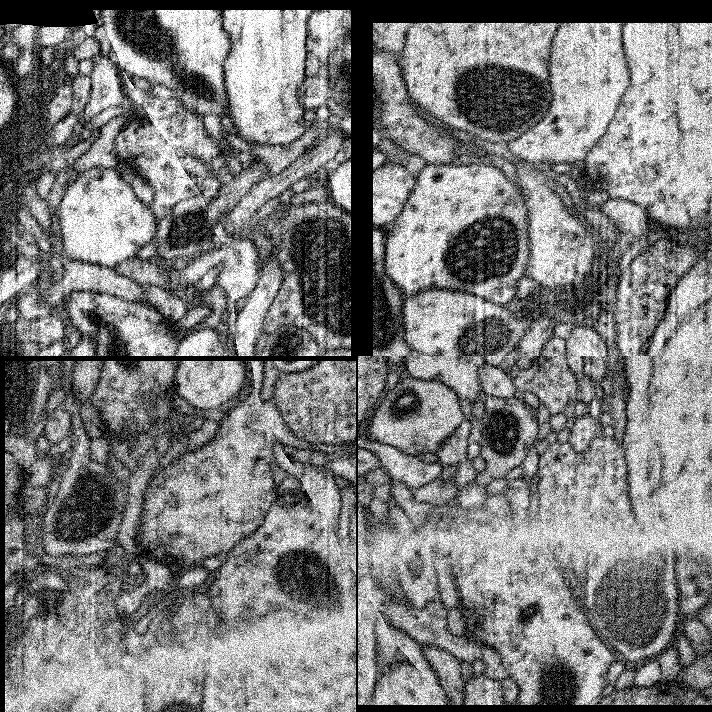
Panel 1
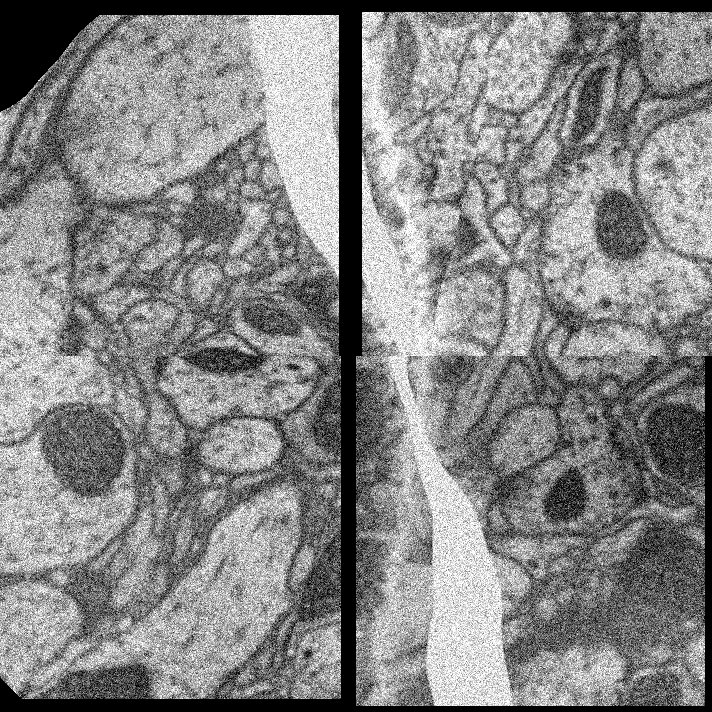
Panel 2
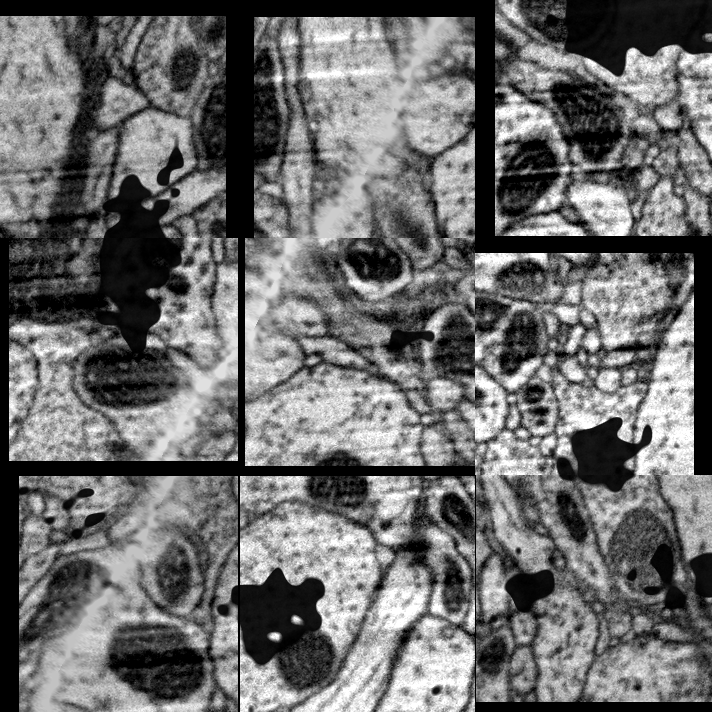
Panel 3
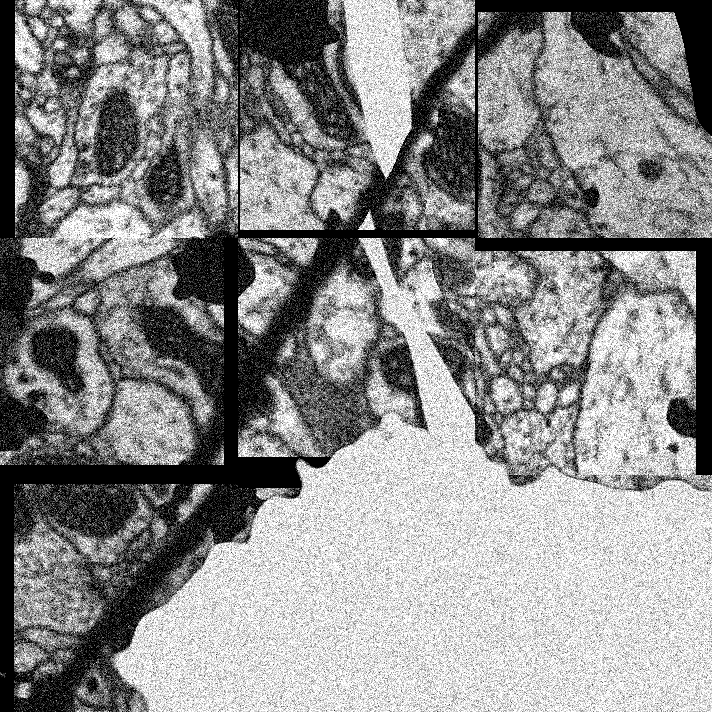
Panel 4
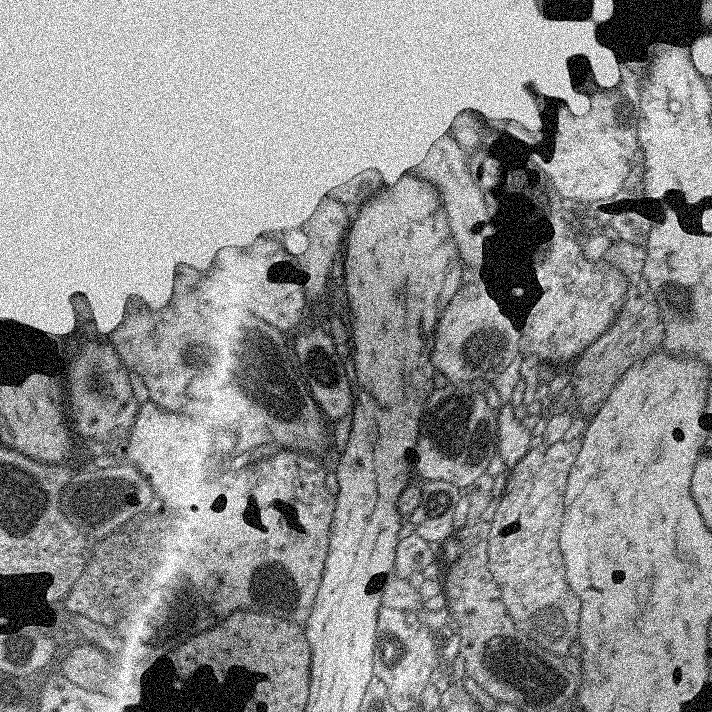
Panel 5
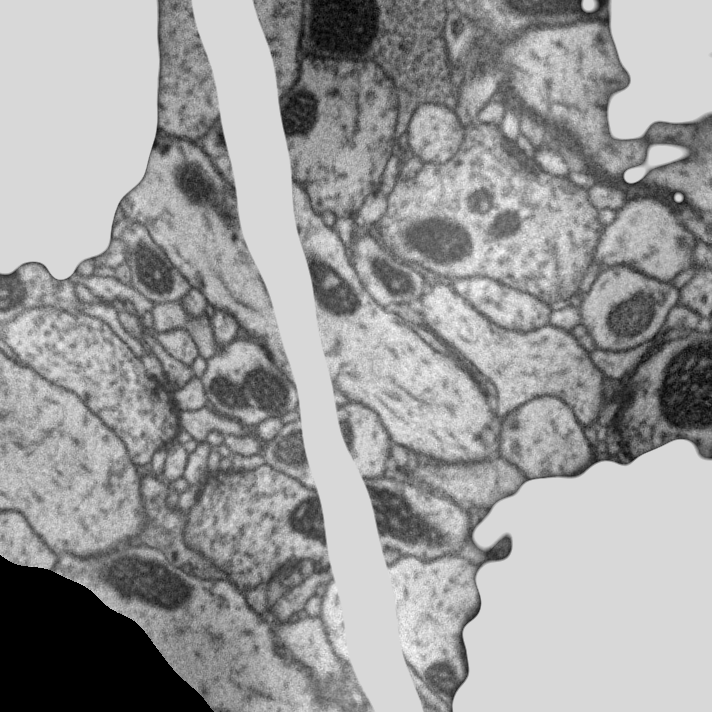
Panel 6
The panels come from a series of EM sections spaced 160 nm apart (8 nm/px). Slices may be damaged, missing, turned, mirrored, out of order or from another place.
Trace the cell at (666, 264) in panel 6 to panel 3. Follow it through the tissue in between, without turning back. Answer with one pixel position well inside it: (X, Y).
(155, 148)

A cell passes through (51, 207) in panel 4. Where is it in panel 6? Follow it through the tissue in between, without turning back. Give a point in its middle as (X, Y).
(702, 293)

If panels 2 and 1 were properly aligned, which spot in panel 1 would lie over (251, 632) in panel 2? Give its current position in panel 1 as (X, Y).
(236, 117)

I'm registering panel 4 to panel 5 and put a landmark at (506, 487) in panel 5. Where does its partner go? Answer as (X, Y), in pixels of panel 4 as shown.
(516, 443)

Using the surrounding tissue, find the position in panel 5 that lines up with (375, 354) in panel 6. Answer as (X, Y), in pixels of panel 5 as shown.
(396, 373)

